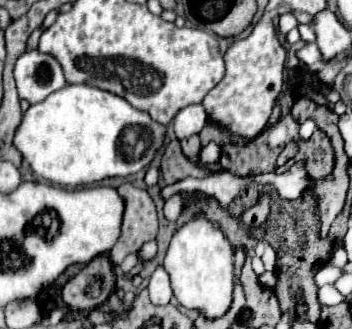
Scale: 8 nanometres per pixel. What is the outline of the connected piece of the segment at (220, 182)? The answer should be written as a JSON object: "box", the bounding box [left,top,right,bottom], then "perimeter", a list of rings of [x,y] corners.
{"box":[161,171,249,207],"perimeter":[[[219,171],[219,173],[213,173],[203,179],[187,177],[185,181],[179,181],[175,185],[167,185],[161,195],[163,195],[163,199],[169,199],[171,195],[181,193],[181,191],[203,191],[203,193],[215,197],[221,203],[221,207],[227,207],[243,191],[243,187],[247,183],[249,183],[247,177],[231,175],[229,171]]]}

